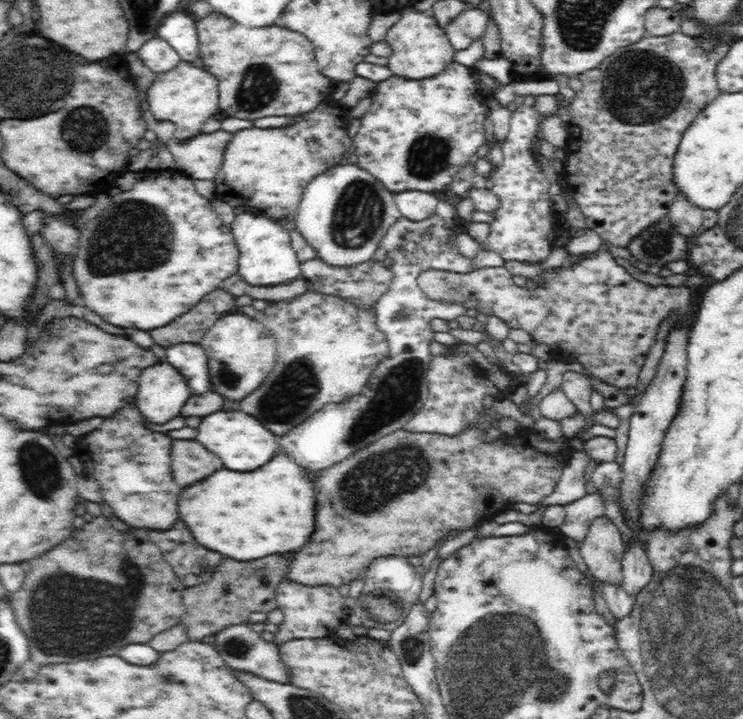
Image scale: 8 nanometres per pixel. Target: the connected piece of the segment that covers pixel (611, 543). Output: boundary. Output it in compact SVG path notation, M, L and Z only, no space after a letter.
M604 515L588 528L580 555L596 582L620 586L623 582L622 556L625 548L618 527Z

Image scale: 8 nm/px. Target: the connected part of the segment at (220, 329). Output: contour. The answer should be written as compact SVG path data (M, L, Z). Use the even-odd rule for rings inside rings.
M236 311L211 324L201 339L200 346L210 362L209 374L213 390L228 400L240 401L256 390L270 375L277 360L271 332L260 321ZM220 380L228 382L228 386L222 386Z

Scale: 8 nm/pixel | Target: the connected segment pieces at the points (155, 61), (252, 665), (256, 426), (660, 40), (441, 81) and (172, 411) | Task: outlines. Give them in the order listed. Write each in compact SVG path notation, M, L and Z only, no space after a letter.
M160 37L145 42L137 53L148 68L158 76L173 70L181 62L180 55Z
M231 622L224 624L214 635L213 647L232 669L251 672L251 674L277 681L280 684L290 682L286 666L281 662L281 656L279 656L278 645L262 639L260 633L256 633L251 625L246 622Z
M242 410L213 412L202 418L202 424L198 426L198 442L204 444L210 452L218 454L224 462L224 468L238 472L250 472L270 463L280 449L279 438L270 429L266 429L257 417Z
M682 32L660 37L646 35L638 42L622 47L617 52L614 52L614 55L606 57L597 68L578 76L583 86L582 90L577 92L572 102L570 102L569 136L567 137L566 145L567 154L563 160L563 174L574 200L576 200L576 204L580 208L580 212L585 216L586 228L594 230L604 241L608 240L614 246L626 247L634 236L639 235L644 229L668 215L671 210L670 206L673 206L674 200L680 194L678 185L673 180L674 154L678 152L678 146L680 146L686 130L694 123L694 119L721 94L715 74L718 64L726 54L727 51L723 47L718 47L708 52L698 45L696 36L691 37Z
M453 61L447 68L437 76L425 80L409 80L394 77L376 83L375 92L371 97L372 103L369 110L360 117L361 126L356 132L356 136L352 138L352 144L356 147L355 154L358 157L357 165L368 171L372 176L376 177L378 181L383 182L387 189L390 189L393 193L404 192L406 190L420 190L422 192L434 192L435 190L443 190L448 188L448 185L453 182L454 176L458 175L458 172L462 171L462 168L466 167L466 164L470 162L470 156L478 152L480 146L486 146L490 140L486 136L486 128L484 128L484 122L486 122L486 106L482 104L482 94L478 92L478 83L472 76L470 76L470 68L464 66L464 64L458 64Z
M164 362L158 364L158 368L141 372L134 403L145 420L166 424L179 415L190 391L184 376L169 362Z

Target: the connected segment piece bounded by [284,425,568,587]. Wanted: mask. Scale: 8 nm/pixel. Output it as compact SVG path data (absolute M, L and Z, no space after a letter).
M476 425L474 430L466 430L460 432L458 436L448 437L443 434L427 434L426 432L407 432L405 428L393 432L372 444L368 444L366 448L362 448L360 452L356 452L347 460L342 460L342 463L334 464L334 467L326 468L325 472L320 474L315 484L315 520L314 532L312 538L306 546L302 546L290 566L287 568L287 574L284 580L291 583L297 583L300 586L334 586L340 587L341 585L350 585L355 579L363 579L368 574L369 564L376 558L381 557L420 557L426 553L433 546L436 546L441 538L445 537L451 530L459 530L462 532L475 526L478 522L491 520L499 512L504 509L510 508L510 504L517 502L526 502L530 504L530 508L542 508L542 504L546 504L548 496L552 494L557 482L560 480L564 466L560 466L560 459L564 451L564 458L566 458L567 443L566 440L550 441L545 438L540 438L539 434L531 429L523 429L516 433L515 436L504 435L494 440L494 442L485 442L483 440L484 432Z

